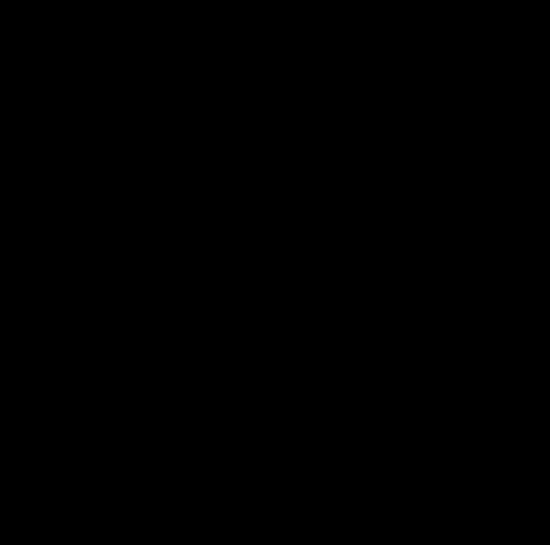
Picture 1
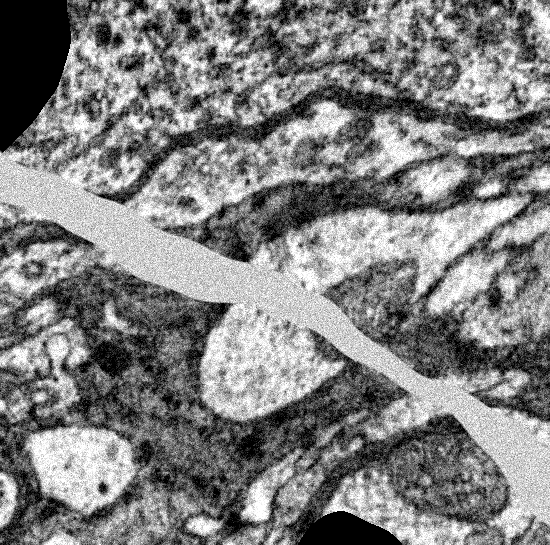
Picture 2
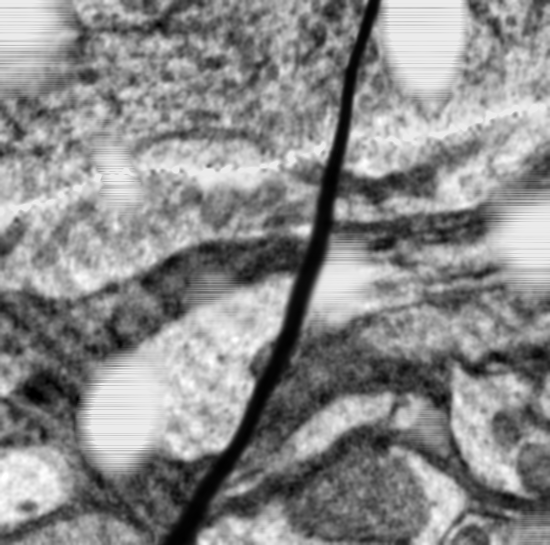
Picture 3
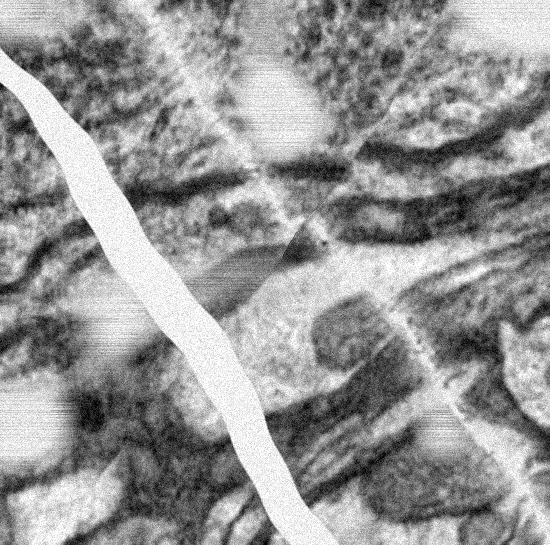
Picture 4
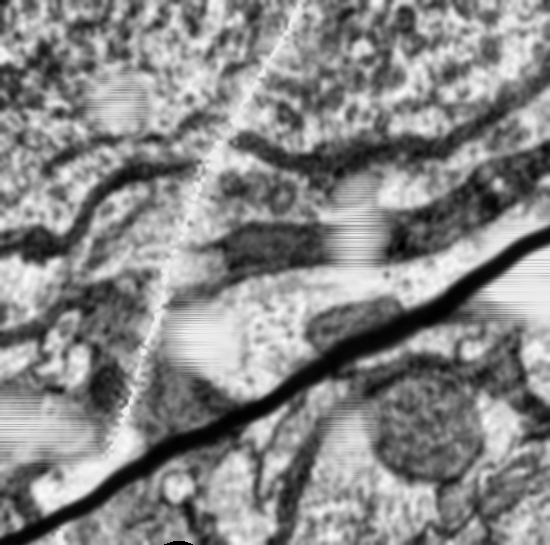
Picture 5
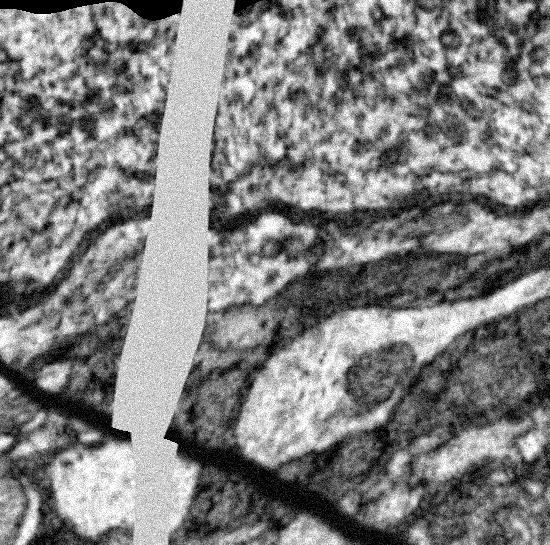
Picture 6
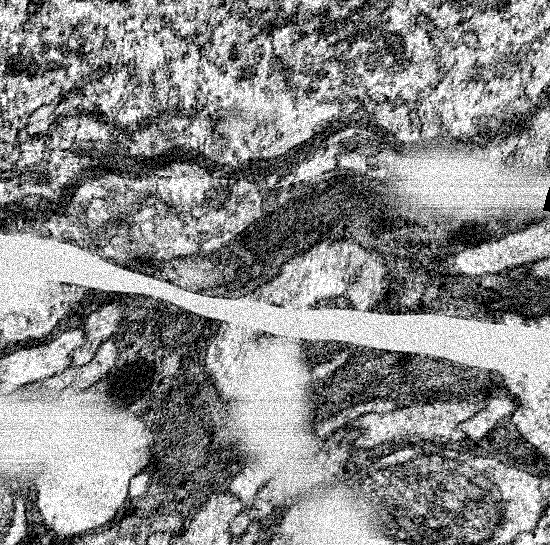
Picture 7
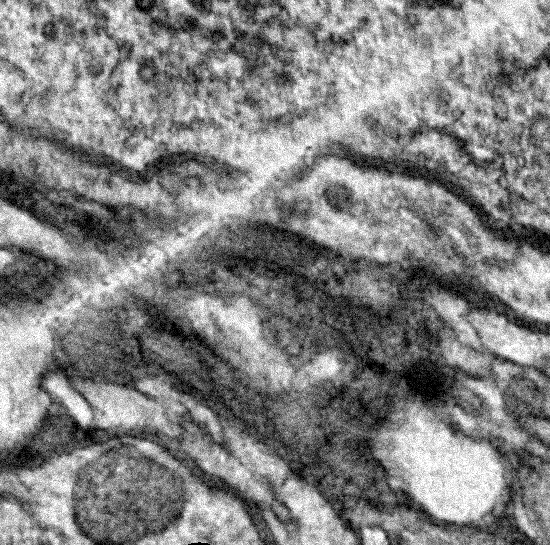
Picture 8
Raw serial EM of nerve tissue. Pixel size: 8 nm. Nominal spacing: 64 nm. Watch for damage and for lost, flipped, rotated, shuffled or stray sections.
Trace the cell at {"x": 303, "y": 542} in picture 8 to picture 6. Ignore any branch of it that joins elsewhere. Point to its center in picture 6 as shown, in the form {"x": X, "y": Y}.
{"x": 314, "y": 540}

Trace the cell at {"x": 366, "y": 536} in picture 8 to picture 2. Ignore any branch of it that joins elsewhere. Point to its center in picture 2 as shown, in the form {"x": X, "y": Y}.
{"x": 203, "y": 526}

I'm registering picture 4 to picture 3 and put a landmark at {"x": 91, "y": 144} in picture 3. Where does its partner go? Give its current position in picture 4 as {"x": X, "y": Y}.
{"x": 139, "y": 162}

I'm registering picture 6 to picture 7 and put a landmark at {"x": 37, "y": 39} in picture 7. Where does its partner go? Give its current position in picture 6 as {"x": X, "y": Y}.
{"x": 62, "y": 95}

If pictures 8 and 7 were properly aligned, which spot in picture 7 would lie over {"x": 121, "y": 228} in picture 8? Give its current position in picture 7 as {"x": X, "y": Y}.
{"x": 443, "y": 222}

